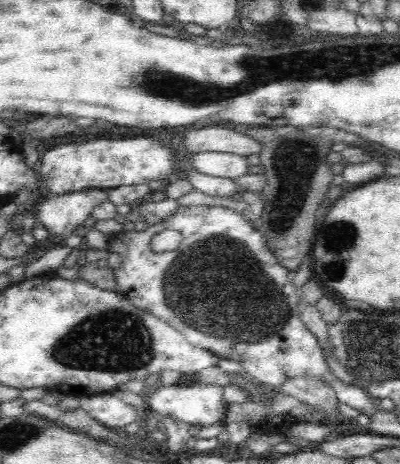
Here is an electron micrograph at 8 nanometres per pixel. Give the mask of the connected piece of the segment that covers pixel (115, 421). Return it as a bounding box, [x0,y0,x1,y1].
[79,392,137,428]

